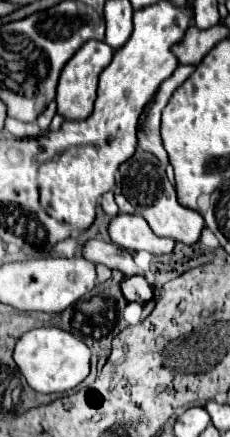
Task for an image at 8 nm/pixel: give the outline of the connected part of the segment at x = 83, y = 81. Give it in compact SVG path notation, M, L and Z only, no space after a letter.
M89 40L87 44L83 44L79 48L79 52L65 64L59 84L57 84L57 112L65 118L65 120L85 120L91 116L93 112L93 104L97 98L97 80L99 74L105 70L105 66L111 62L113 52L105 42L97 42L97 40Z

